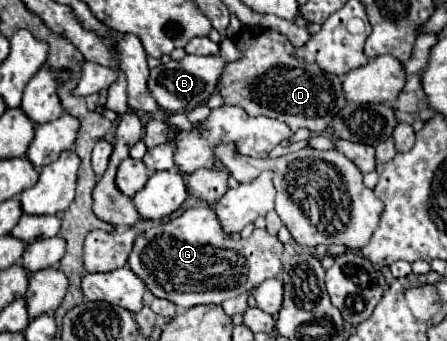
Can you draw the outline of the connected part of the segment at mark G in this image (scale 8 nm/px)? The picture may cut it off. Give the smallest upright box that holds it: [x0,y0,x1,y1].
[130,204,284,308]

